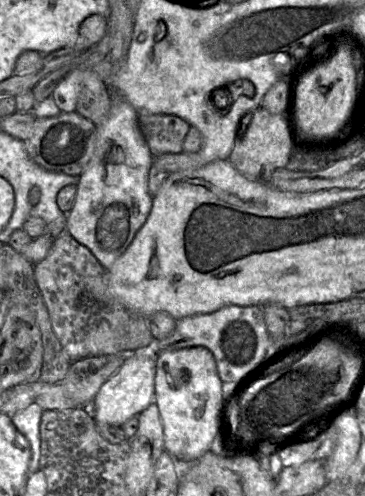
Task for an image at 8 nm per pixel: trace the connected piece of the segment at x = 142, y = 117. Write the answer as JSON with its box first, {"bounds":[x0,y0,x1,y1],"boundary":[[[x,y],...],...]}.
{"bounds":[138,111,191,157],"boundary":[[[138,111],[139,127],[154,157],[183,152],[184,139],[191,125],[175,115]]]}

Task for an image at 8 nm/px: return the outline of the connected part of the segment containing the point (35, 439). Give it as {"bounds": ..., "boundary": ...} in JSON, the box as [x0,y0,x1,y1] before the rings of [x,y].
{"bounds":[11,402,43,474],"boundary":[[[34,402],[11,416],[14,426],[25,436],[30,446],[29,474],[39,469],[41,442],[40,420],[42,412],[43,409],[41,406]]]}

